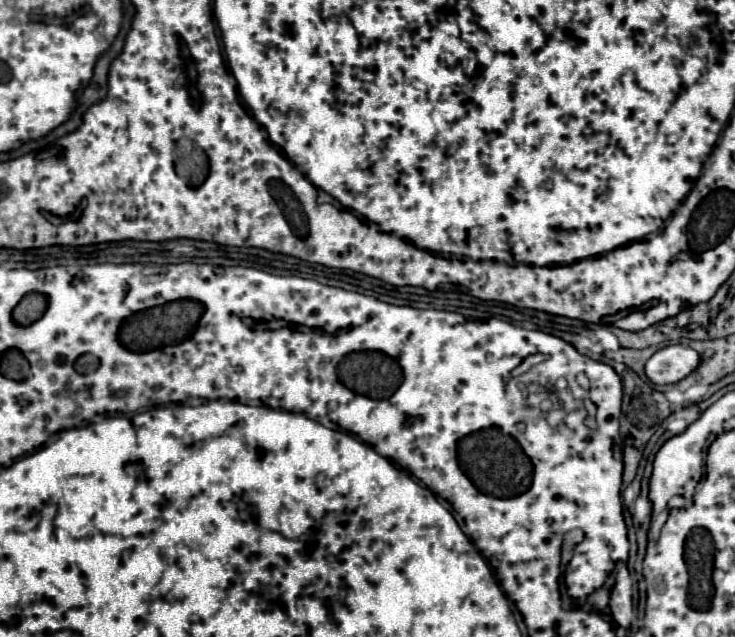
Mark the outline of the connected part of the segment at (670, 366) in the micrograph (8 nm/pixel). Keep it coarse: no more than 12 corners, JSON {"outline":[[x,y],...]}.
{"outline":[[684,345],[656,351],[646,363],[654,385],[690,375],[700,355]]}

